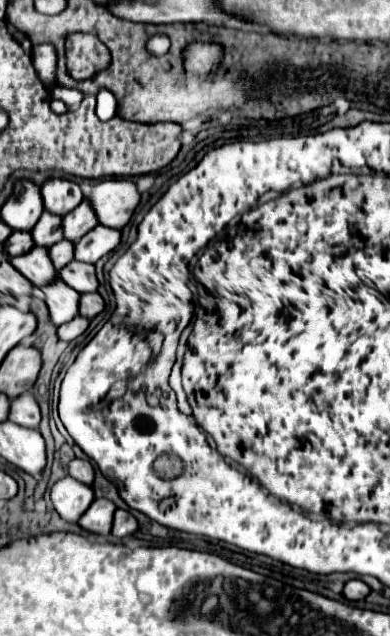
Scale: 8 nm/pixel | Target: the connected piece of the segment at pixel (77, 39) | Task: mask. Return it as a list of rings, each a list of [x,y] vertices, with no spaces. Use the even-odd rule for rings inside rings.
[[[71,33],[71,37],[67,37],[67,59],[69,75],[83,81],[107,69],[111,63],[111,53],[95,35]]]

